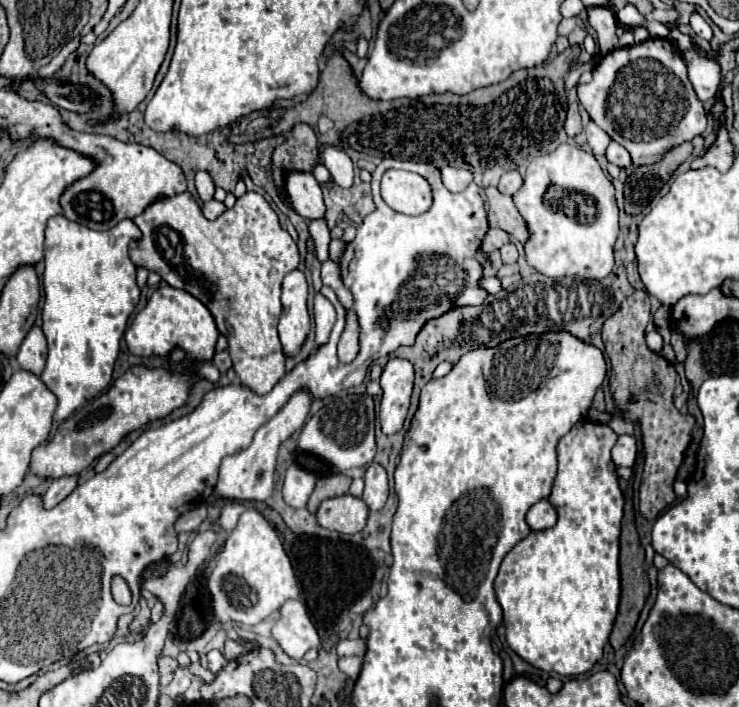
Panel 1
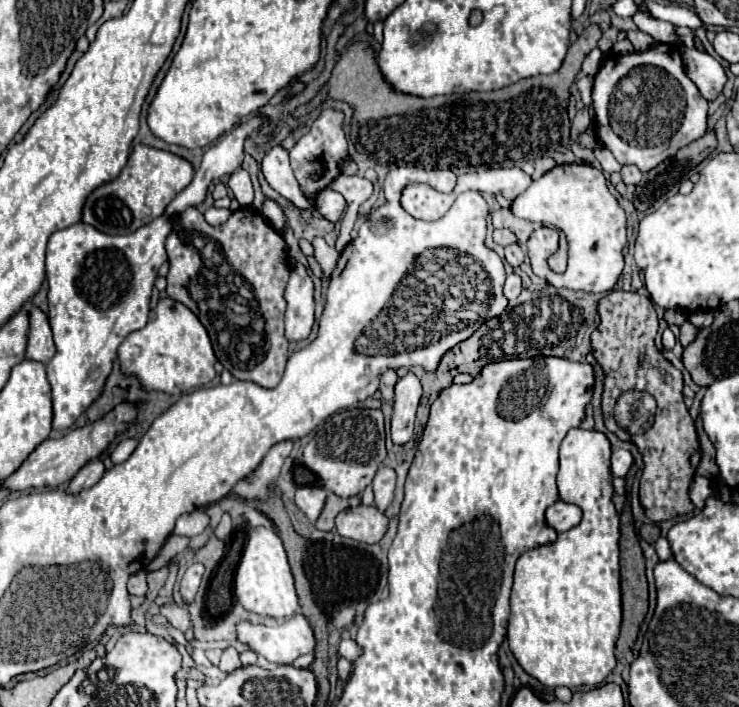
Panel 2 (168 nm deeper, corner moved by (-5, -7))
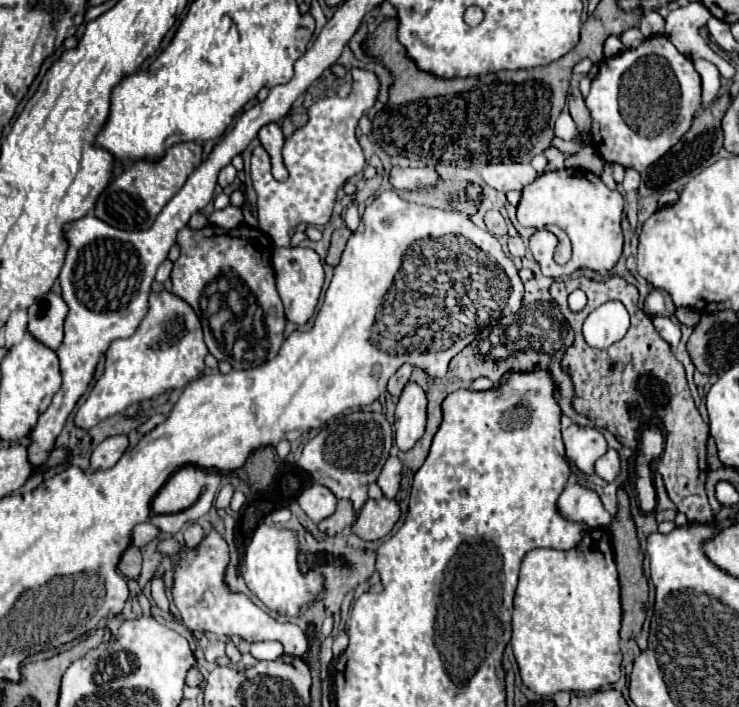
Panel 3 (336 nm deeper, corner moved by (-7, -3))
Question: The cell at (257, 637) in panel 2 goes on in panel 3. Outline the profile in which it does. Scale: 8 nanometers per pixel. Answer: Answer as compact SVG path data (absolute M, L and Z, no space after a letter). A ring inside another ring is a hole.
M210 533L198 547L186 551L182 549L174 539L160 541L160 549L174 557L174 577L176 577L176 589L172 587L174 605L178 607L186 627L190 631L210 631L214 635L232 637L238 635L240 639L248 643L258 641L278 641L284 647L284 655L302 657L308 651L308 639L306 633L296 623L280 623L272 619L268 613L264 613L258 605L254 605L246 595L232 595L226 591L222 577L224 569L228 565L228 545L218 533Z

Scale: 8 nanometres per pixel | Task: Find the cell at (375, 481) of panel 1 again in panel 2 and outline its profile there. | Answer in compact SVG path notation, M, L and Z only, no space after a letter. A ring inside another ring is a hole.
M380 465L372 487L374 487L374 497L376 497L376 507L380 511L386 511L386 507L392 503L394 499L394 485L396 485L396 473L392 467Z

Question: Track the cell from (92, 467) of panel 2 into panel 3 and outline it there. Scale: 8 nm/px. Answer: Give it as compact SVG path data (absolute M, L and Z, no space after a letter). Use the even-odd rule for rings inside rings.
M118 435L118 437L108 437L104 439L92 453L90 457L90 469L92 471L104 471L104 469L110 469L124 453L124 449L128 447L128 439L124 435Z

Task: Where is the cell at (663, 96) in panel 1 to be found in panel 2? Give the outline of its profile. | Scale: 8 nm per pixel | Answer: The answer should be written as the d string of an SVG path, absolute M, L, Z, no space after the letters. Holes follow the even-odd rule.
M654 43L646 51L608 57L594 77L592 107L596 117L596 137L600 143L612 151L620 165L636 165L644 173L654 169L666 157L672 157L678 149L682 149L682 145L702 137L708 129L708 103L686 75L678 47L668 43Z

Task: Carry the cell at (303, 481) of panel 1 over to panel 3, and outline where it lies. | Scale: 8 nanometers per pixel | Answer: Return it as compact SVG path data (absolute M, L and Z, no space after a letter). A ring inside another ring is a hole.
M310 485L308 489L304 489L298 497L298 503L302 507L302 511L314 521L314 523L320 523L322 519L330 517L336 509L336 497L334 493L324 487L324 485Z

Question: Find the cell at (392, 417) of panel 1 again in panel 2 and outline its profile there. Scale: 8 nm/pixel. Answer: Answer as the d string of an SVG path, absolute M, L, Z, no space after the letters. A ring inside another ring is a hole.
M414 373L404 375L396 383L394 395L394 413L392 413L392 441L396 445L404 445L414 437L414 419L420 403L422 385Z

